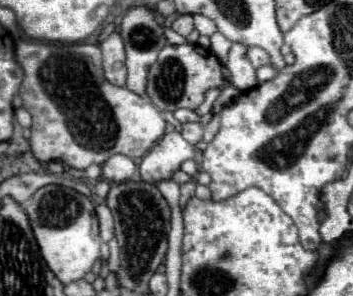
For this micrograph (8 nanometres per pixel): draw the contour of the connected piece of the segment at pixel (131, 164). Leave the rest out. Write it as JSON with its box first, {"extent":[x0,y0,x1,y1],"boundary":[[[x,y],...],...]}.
{"extent":[103,155,137,183],"boundary":[[[113,155],[103,165],[103,177],[113,183],[123,183],[123,181],[131,179],[135,169],[137,169],[137,165],[133,159],[129,159],[125,155]]]}

